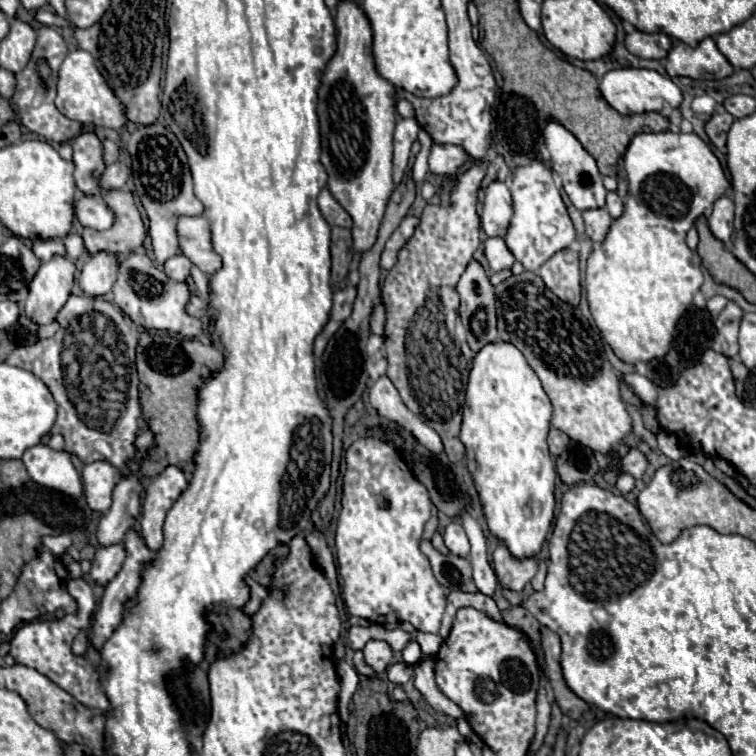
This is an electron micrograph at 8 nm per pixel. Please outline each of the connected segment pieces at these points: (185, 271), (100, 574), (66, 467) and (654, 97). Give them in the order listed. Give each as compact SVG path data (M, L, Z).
M178 254L178 256L172 256L170 260L166 260L164 272L168 278L172 278L176 282L186 282L186 278L190 274L190 266L192 266L192 262L186 256Z
M100 546L96 550L96 556L92 560L92 570L90 570L90 580L96 584L108 584L118 570L122 568L122 558L126 556L124 546Z
M38 444L24 452L22 462L28 470L28 476L36 484L58 490L72 500L78 500L82 496L82 482L70 462L68 452L56 452L44 444Z
M614 68L602 76L600 92L604 100L620 114L660 112L664 102L672 104L674 108L678 108L682 102L680 88L668 76L662 76L656 70L648 70L648 68Z

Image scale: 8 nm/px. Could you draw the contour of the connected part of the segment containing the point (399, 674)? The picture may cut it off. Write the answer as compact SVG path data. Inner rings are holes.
M398 662L388 668L388 678L394 684L406 684L412 678L412 674L414 674L414 668L406 662Z

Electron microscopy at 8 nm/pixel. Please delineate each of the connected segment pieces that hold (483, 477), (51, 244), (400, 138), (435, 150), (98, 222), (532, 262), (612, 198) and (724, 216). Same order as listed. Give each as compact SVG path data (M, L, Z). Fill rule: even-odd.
M490 344L476 354L466 390L466 408L462 414L460 440L466 449L468 470L478 490L488 530L518 560L534 558L542 550L546 534L555 519L554 492L557 474L555 460L550 456L547 444L550 414L552 404L538 376L518 348L510 344Z
M34 240L32 250L40 260L50 260L54 254L66 254L62 240Z
M400 118L398 124L396 124L396 130L394 130L394 172L392 172L396 186L404 178L410 148L412 148L412 142L416 140L416 136L418 136L418 130L420 130L420 126L414 118L408 118L408 120Z
M432 144L428 166L432 174L446 176L446 174L456 174L456 170L464 164L464 160L466 152L462 148L452 144Z
M80 196L74 202L74 218L82 226L90 226L94 230L106 230L114 222L114 214L108 210L108 206L94 196Z
M534 156L528 164L516 166L510 178L510 192L512 192L512 206L514 214L508 224L504 242L514 258L526 270L538 270L550 256L558 250L568 248L574 242L574 226L562 202L560 190L552 180L550 166L542 160L542 156Z
M608 192L606 196L606 210L612 218L618 218L622 214L622 198L616 192Z
M722 196L714 202L714 210L708 218L708 226L712 234L722 240L726 246L730 246L732 236L732 220L734 220L734 202L728 196Z

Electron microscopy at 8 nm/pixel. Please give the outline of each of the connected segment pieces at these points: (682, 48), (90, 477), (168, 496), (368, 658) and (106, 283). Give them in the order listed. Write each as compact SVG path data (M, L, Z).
M704 38L696 48L674 42L666 56L666 72L694 80L720 80L732 74L732 66L716 48L714 38Z
M92 462L82 470L84 496L92 510L106 512L112 502L112 490L118 482L118 472L108 462Z
M166 466L146 488L142 504L142 538L150 550L162 546L162 524L170 506L186 490L188 480L178 466Z
M370 640L366 646L364 646L364 662L374 670L374 672L384 672L386 666L390 664L392 660L392 650L386 642L380 642L380 640Z
M94 254L84 264L78 284L90 298L100 298L112 290L118 274L118 260L112 254Z

